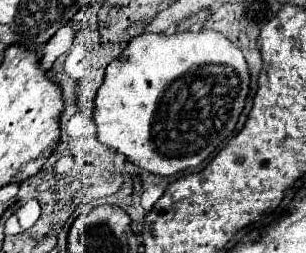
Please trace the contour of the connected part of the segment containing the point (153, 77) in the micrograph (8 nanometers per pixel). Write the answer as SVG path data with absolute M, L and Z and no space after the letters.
M201 29L197 33L143 33L129 41L127 49L107 65L105 81L95 95L93 119L103 145L121 153L133 165L171 177L203 163L235 129L249 93L249 71L243 53L221 33Z

